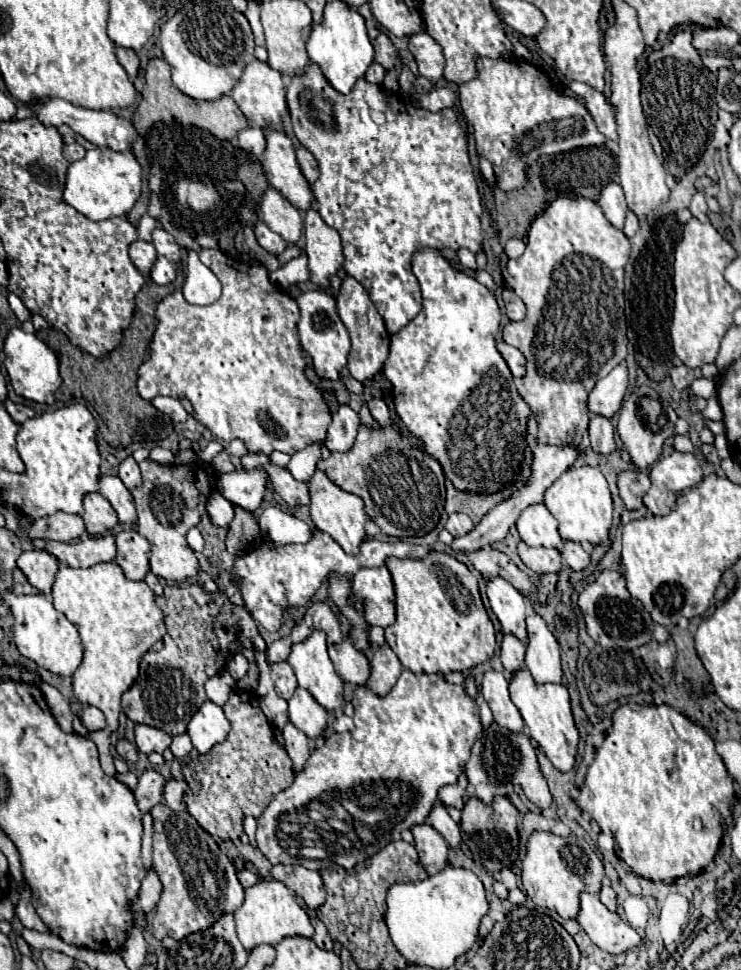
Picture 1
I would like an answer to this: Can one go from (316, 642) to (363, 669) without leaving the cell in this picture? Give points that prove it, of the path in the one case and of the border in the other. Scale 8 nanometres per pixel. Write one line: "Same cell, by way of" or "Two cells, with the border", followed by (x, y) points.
Two cells, with the border (329, 645), (329, 657), (333, 662), (335, 671), (339, 674), (339, 677), (341, 677), (341, 679), (344, 682)

